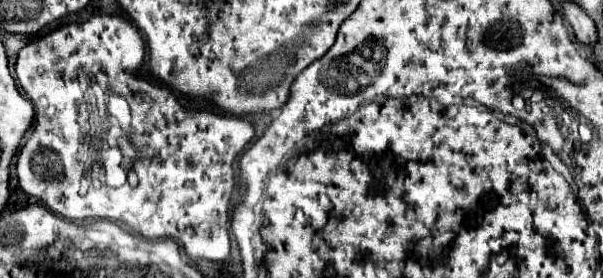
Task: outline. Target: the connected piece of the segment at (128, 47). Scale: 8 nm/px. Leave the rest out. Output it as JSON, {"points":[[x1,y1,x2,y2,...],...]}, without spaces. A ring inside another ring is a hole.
{"points":[[94,16,86,22,63,25,54,32,24,46,16,60,16,76,22,90,32,100,36,118,26,144,16,158,16,174,26,194,46,202,50,210,62,214,68,220,106,218,124,224,132,232,146,238,172,238,184,244,190,258,206,258,222,262,230,254,230,202,236,190,236,176,232,162,254,138,254,128,248,120,216,114,210,110,184,108,178,94,164,86,156,86,140,76,140,64,144,56,144,42,132,22,120,16],[84,80,96,82,100,88,112,88,116,94,126,96,132,110,132,124,138,134,138,154,134,172,138,176,136,186,90,186,90,176,84,166,78,164,78,142,84,138,80,126,80,106,84,104]]}

